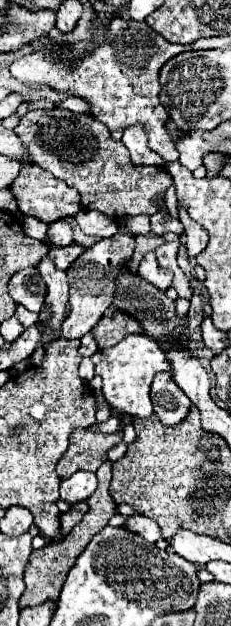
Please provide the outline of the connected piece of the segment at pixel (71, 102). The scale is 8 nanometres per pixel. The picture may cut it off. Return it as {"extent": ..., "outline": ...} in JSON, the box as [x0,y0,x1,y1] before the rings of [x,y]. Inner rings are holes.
{"extent":[55,97,89,113],"outline":[[[67,97],[67,99],[59,101],[59,103],[55,103],[55,109],[71,109],[71,111],[83,111],[85,113],[85,109],[89,111],[89,105],[81,103],[79,97]]]}

